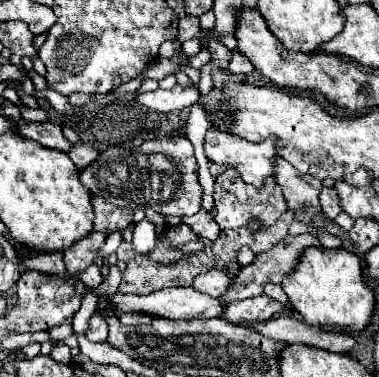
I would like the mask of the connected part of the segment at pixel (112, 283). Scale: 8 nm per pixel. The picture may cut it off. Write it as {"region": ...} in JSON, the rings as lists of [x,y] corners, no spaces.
{"region":[[[110,266],[110,276],[108,276],[98,288],[89,288],[89,290],[92,290],[98,297],[102,294],[106,294],[106,296],[116,294],[116,292],[118,292],[118,286],[120,286],[120,282],[122,282],[120,278],[122,278],[120,268],[118,268],[118,266]]]}

